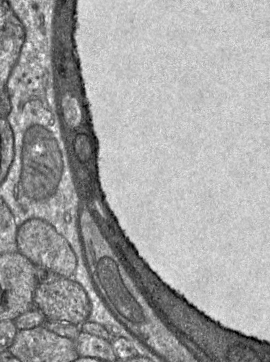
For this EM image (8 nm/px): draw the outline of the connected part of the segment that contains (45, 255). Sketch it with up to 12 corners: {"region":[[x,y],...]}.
{"region":[[41,219],[18,227],[18,251],[35,266],[71,278],[76,257]]}

